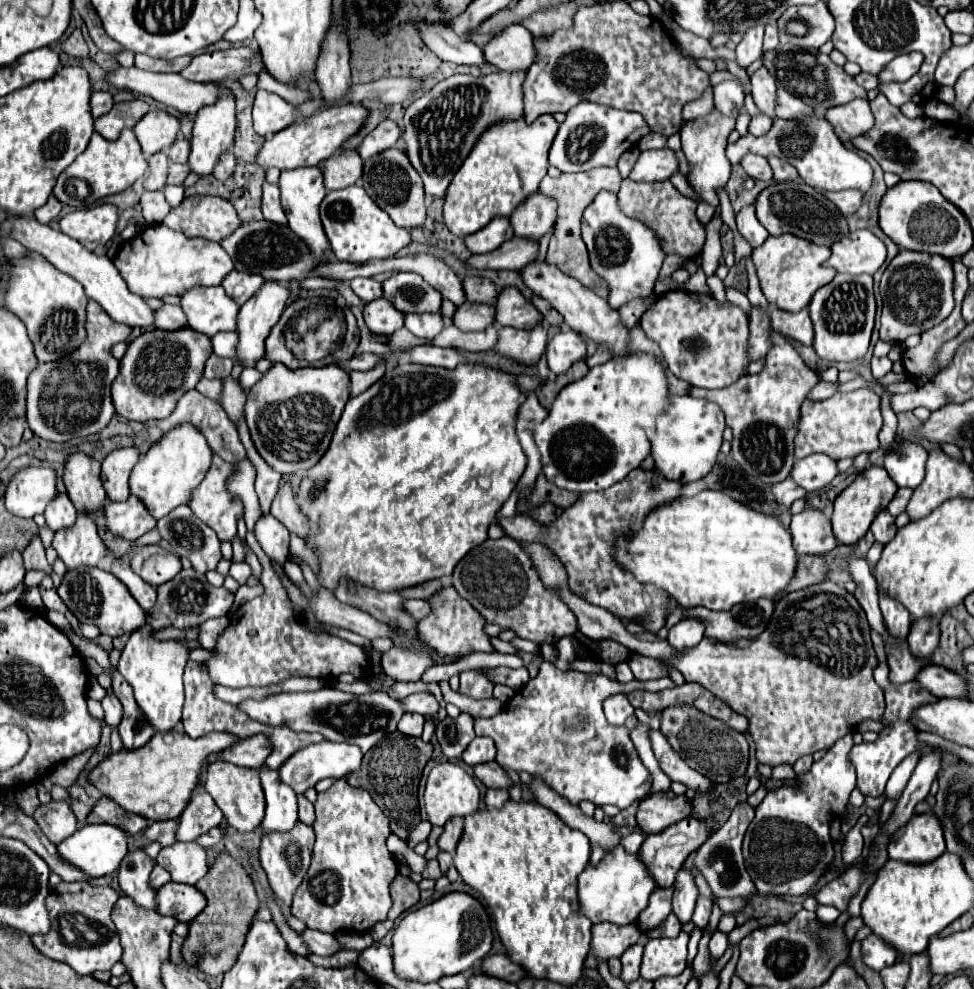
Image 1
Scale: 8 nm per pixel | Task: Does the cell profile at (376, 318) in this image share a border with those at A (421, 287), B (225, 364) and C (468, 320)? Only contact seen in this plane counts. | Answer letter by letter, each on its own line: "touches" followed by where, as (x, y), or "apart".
A: touches (393, 305)
B: apart
C: apart

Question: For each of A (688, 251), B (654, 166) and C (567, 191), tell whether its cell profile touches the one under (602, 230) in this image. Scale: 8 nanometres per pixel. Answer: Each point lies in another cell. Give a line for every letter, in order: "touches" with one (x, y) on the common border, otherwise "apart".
A: touches (641, 223)
B: apart
C: touches (586, 245)

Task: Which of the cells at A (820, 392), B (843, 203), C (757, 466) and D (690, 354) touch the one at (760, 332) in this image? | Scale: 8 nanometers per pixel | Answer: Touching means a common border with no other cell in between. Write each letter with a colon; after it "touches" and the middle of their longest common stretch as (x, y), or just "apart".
A: apart
B: apart
C: touches (768, 342)
D: touches (747, 340)

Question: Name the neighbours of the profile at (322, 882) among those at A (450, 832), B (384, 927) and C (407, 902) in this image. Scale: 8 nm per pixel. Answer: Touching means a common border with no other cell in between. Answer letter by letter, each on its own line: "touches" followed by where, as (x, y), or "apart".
A: apart
B: touches (376, 923)
C: touches (390, 895)

